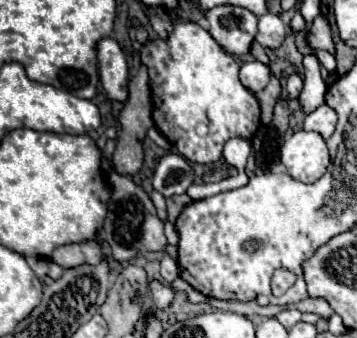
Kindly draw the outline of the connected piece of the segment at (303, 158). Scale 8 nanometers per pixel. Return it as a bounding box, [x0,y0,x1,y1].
[282,131,330,183]

